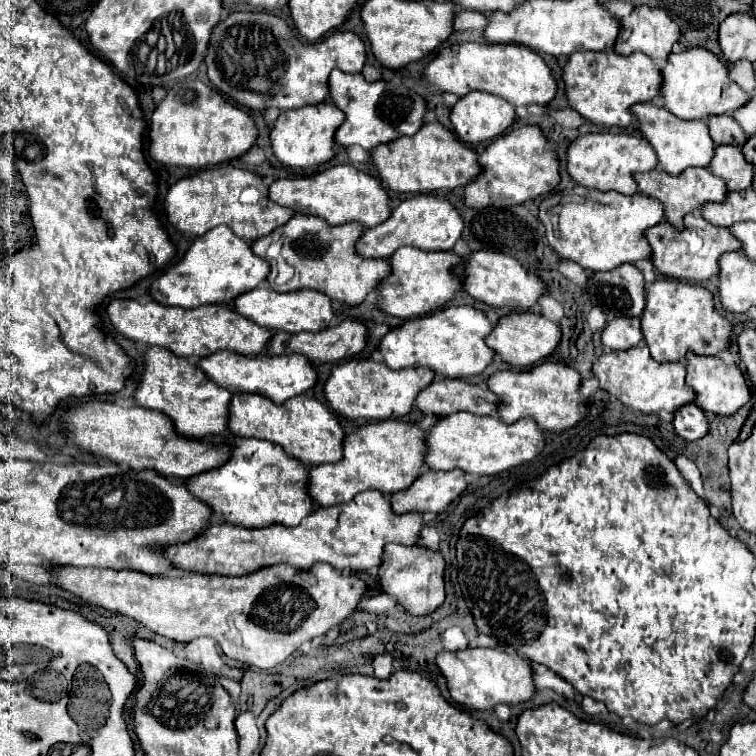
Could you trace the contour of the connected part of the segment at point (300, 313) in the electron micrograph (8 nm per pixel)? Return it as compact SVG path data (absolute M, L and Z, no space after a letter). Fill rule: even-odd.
M269 286L255 288L251 292L241 294L235 300L235 310L241 312L243 316L247 316L249 320L257 322L259 326L265 326L271 330L285 330L291 334L323 330L331 324L331 320L335 316L329 296L325 296L317 290L297 290L297 292L289 292L289 294L279 294L279 292L271 290Z

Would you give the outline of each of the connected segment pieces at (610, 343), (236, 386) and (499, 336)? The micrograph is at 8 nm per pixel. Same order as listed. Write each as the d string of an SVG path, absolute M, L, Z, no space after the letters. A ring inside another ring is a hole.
M621 316L607 324L603 330L603 346L609 350L627 350L643 342L641 336L641 322L639 318Z
M221 350L207 358L201 358L199 366L205 368L207 376L215 384L219 384L231 392L263 394L263 396L269 396L275 404L281 404L287 398L303 394L317 384L315 366L309 360L305 360L303 356L271 356L271 354L243 356L243 354L233 354L229 350Z
M513 312L509 316L499 318L495 330L487 338L487 344L497 354L501 354L501 358L507 364L517 366L517 368L533 366L541 358L551 356L553 350L559 346L559 342L561 342L561 328L555 322L551 322L539 314L533 314L533 312Z

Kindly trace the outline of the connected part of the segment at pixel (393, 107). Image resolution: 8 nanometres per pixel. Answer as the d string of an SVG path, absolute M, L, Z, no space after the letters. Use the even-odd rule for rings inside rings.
M341 70L331 72L329 96L337 108L345 112L345 122L337 130L337 144L341 146L361 146L365 150L373 150L379 144L389 144L401 136L413 136L425 122L423 116L427 112L427 100L405 88L403 84L393 82L367 82L363 74L345 74Z

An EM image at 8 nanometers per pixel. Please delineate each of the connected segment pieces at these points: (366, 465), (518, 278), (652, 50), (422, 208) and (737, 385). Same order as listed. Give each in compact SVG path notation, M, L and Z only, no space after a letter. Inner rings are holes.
M383 420L363 426L361 430L345 436L343 460L311 468L309 492L313 500L321 506L335 506L349 502L355 494L365 490L381 490L385 494L393 494L409 488L425 468L425 438L427 432L413 422Z
M489 250L473 252L463 270L465 270L463 288L471 294L471 298L491 306L509 310L529 310L547 292L547 284L537 274L529 272L515 258L501 252L489 252Z
M639 6L633 10L633 14L621 18L621 32L615 44L615 52L643 52L653 62L663 66L679 36L679 26L667 16L665 10Z
M417 194L401 202L383 224L367 228L361 240L357 242L357 254L361 254L363 258L389 258L403 244L427 252L451 250L455 242L461 238L461 232L463 232L463 218L443 194Z
M687 356L687 384L697 392L695 404L703 408L705 412L719 414L719 416L731 416L741 406L745 406L751 400L751 388L745 380L743 370L737 364L727 364L717 356Z

